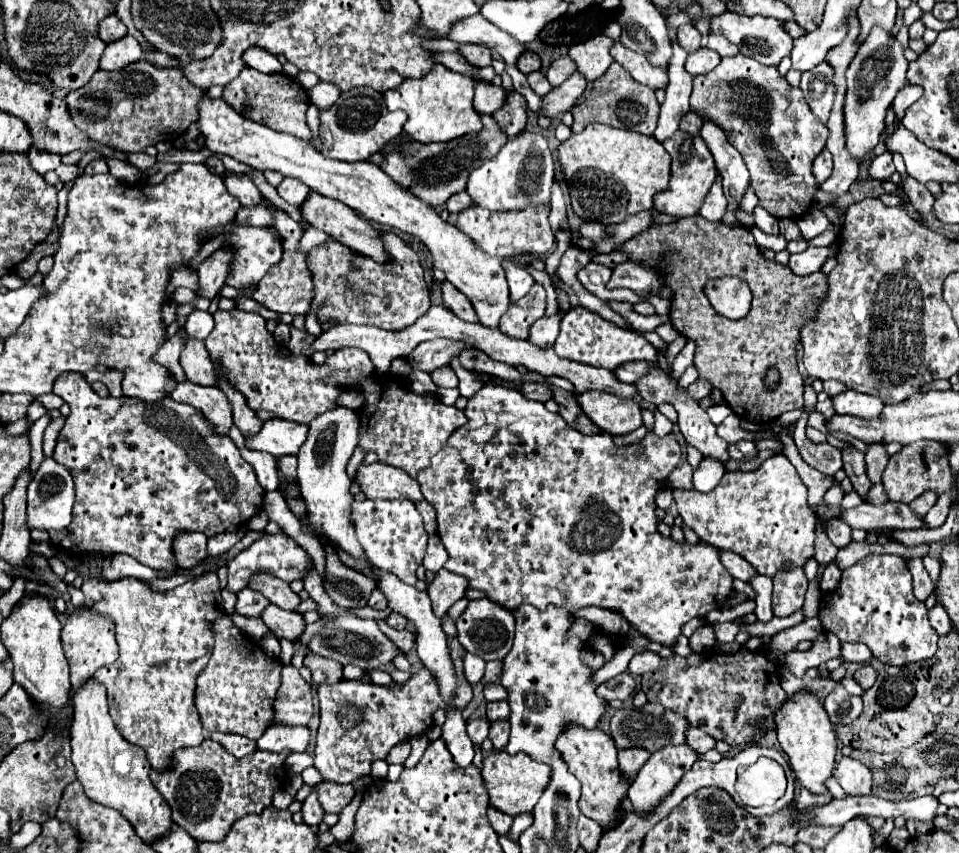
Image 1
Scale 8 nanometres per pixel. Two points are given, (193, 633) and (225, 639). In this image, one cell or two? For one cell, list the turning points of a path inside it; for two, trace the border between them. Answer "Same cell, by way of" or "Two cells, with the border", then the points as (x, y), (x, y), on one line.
Two cells, with the border (199, 715), (195, 707), (196, 678), (201, 669), (205, 668), (209, 657), (212, 655), (215, 642), (215, 621), (225, 615)

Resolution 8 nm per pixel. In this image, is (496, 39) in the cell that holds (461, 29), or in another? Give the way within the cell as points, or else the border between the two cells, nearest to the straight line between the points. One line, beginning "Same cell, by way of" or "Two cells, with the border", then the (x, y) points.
Same cell, by way of (478, 32)

